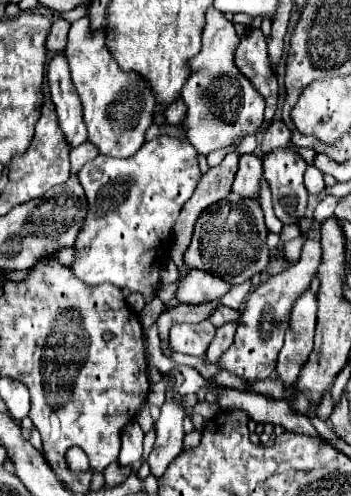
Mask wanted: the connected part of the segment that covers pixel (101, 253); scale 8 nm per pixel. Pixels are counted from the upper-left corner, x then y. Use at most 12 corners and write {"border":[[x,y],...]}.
{"border":[[160,135],[80,169],[88,215],[70,271],[154,299],[200,179]]}

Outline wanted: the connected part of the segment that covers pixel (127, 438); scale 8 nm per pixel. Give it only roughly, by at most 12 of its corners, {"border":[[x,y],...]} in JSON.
{"border":[[136,421],[122,431],[120,465],[142,457],[144,431]]}

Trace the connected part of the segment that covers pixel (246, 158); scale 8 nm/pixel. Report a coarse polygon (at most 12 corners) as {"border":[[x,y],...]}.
{"border":[[242,155],[232,191],[260,199],[262,159]]}

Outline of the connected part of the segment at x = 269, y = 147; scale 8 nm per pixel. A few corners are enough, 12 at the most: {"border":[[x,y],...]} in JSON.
{"border":[[282,121],[268,127],[262,145],[262,155],[288,147],[290,135]]}

